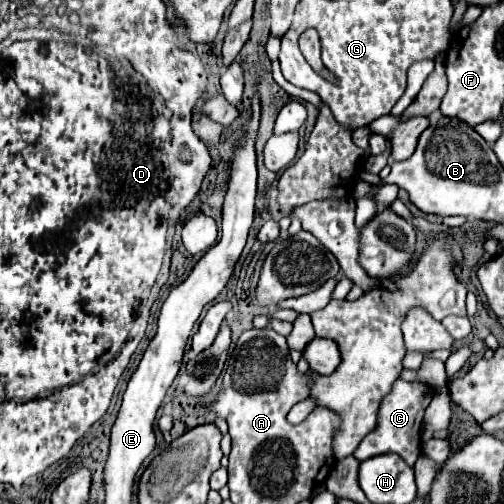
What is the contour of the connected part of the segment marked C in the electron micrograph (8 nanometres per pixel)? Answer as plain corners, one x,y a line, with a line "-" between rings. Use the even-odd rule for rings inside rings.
399,378
393,384
391,392
381,400
375,430
371,430
361,440
361,444
357,446
353,456
359,462
363,462
363,460
379,456
379,454
395,452
413,468
417,458
421,456
421,418
423,418
423,410
429,406
431,398
433,398
433,390
429,386
425,386
421,382
407,382
407,380

